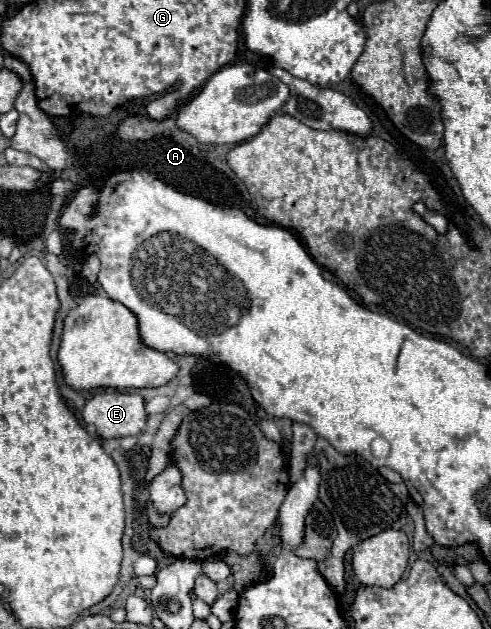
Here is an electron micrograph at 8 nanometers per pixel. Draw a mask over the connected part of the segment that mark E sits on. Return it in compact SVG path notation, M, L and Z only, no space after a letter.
M100 392L86 402L82 420L92 426L100 438L140 434L146 428L144 400L136 392Z

